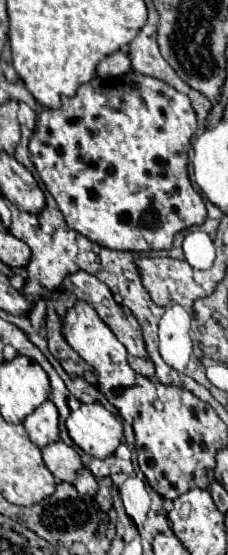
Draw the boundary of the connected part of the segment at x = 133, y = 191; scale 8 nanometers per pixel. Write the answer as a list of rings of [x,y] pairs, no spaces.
[[[129,72],[119,78],[93,78],[73,98],[63,96],[61,100],[63,106],[59,110],[43,110],[39,114],[29,152],[69,228],[109,250],[153,252],[169,250],[177,232],[205,222],[205,202],[193,190],[187,172],[187,152],[197,132],[197,116],[185,94],[153,76]]]

